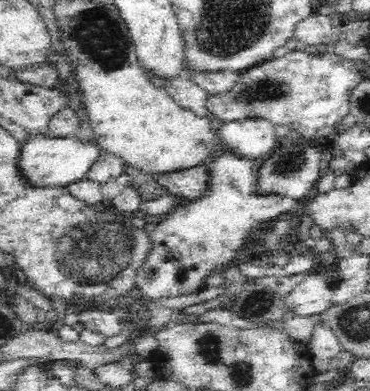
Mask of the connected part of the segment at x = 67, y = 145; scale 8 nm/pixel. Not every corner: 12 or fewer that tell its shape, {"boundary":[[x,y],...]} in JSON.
{"boundary":[[30,135],[20,169],[31,184],[85,180],[103,153],[90,140]]}

